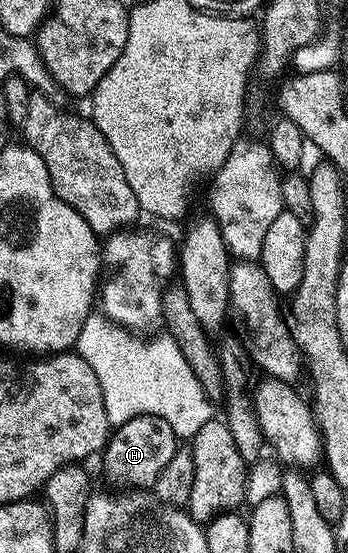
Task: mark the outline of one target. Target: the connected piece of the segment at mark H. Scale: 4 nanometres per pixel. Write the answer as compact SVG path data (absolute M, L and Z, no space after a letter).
M138 416L137 418L129 418L129 422L118 425L112 431L107 447L101 453L103 464L107 467L107 476L115 484L120 484L123 490L147 490L154 485L157 474L161 474L161 470L165 470L165 465L169 462L169 458L173 458L177 447L177 437L173 434L173 426L169 426L169 422L165 422L165 418L157 418L156 416Z

